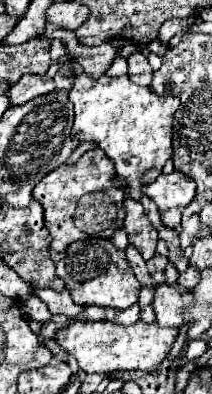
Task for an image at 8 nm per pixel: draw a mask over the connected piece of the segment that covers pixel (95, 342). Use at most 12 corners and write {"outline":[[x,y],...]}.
{"outline":[[73,320],[57,346],[87,374],[155,370],[175,328]]}

